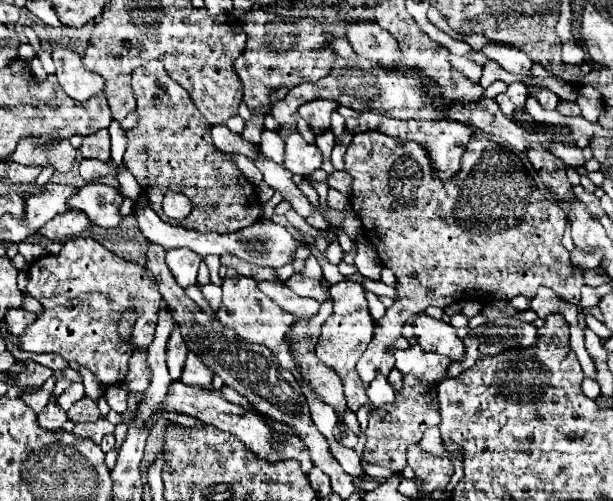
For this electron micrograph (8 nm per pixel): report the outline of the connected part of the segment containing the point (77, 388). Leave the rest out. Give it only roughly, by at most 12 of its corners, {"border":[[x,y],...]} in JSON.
{"border":[[66,371],[72,385],[60,395],[58,405],[68,411],[76,401],[84,399],[82,377]]}

